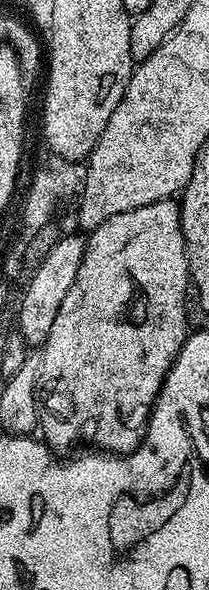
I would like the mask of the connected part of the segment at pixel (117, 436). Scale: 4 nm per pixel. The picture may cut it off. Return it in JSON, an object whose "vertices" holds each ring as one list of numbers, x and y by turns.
{"vertices":[[176,200,156,201,147,207,135,207,135,211,123,211,123,215,111,215,111,219,103,222,99,228,88,234,85,242,83,263,79,263,79,271,71,289,59,303,59,315,55,315,55,323,51,326,51,335,47,335,41,354,41,384,39,386,39,433,46,445,54,451,69,451,76,441,90,441,90,446,118,455,131,453,139,448,145,437,145,428,149,426,151,406,156,403,169,373,173,361,179,355,190,327,185,318,185,301,191,293,189,275,189,256,185,254,185,240,181,230,181,206]]}

